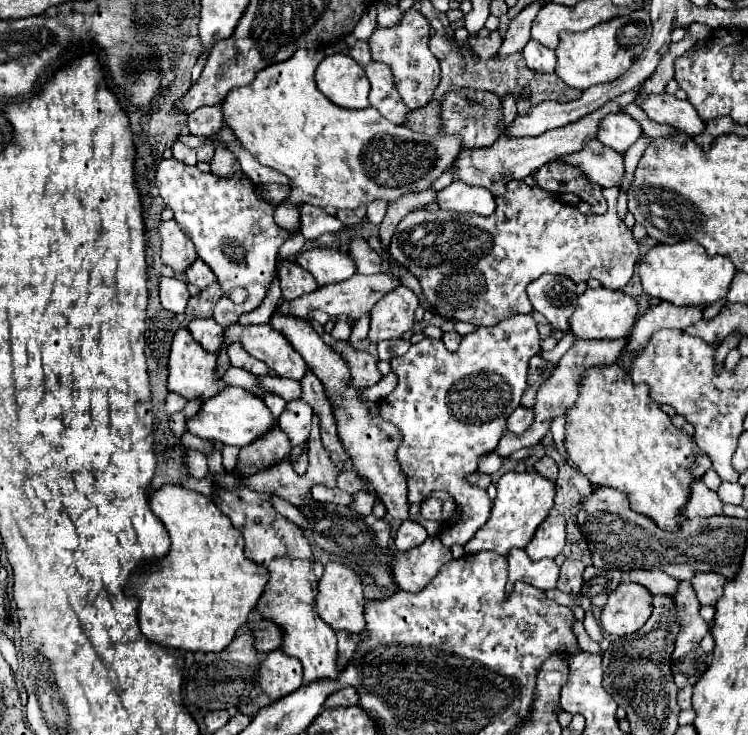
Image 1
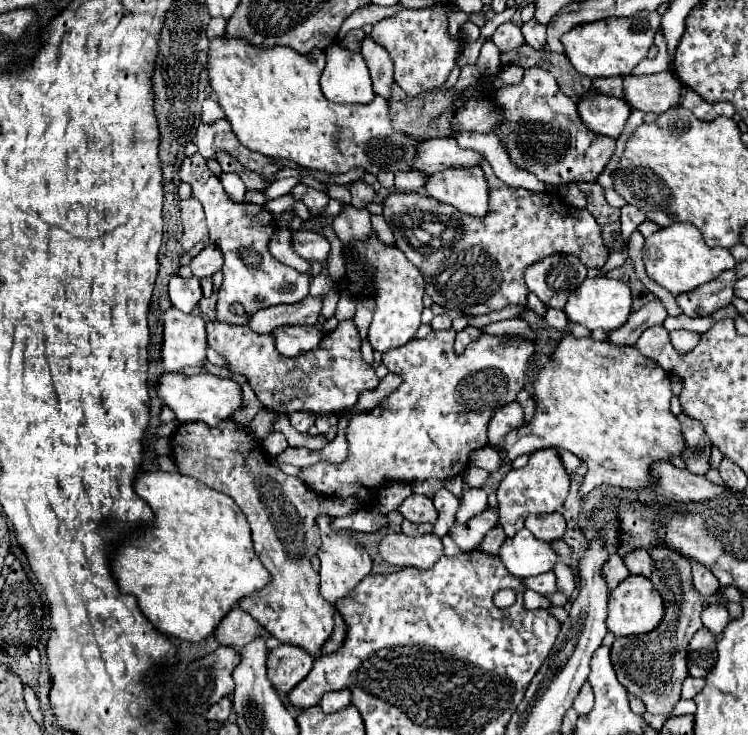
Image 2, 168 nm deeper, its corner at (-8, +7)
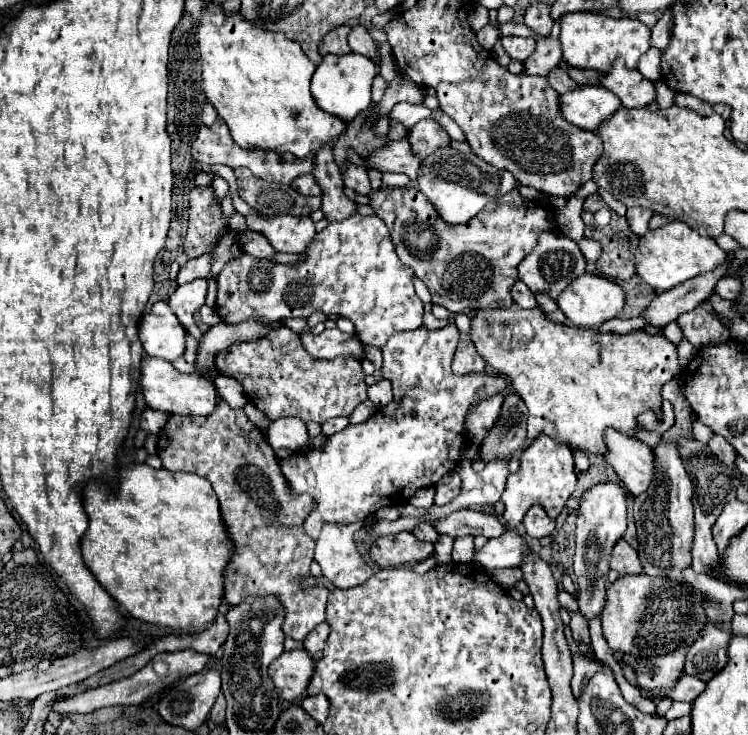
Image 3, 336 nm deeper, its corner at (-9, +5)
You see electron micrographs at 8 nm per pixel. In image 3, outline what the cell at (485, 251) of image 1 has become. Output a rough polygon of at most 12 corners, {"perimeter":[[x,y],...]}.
{"perimeter":[[415,188],[369,198],[455,314],[511,306],[553,208],[519,190],[447,226]]}

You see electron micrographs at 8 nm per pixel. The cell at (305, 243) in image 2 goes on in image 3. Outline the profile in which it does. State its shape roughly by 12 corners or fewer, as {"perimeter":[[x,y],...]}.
{"perimeter":[[247,216],[277,252],[305,254],[315,226],[305,216]]}

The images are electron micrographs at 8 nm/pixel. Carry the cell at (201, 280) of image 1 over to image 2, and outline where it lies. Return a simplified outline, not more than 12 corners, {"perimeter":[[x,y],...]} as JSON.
{"perimeter":[[208,244],[186,266],[182,278],[212,276],[222,268],[222,252]]}

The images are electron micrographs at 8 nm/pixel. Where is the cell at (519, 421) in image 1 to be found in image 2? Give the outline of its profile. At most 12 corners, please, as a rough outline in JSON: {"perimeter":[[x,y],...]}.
{"perimeter":[[518,402],[498,408],[488,424],[488,442],[524,426]]}

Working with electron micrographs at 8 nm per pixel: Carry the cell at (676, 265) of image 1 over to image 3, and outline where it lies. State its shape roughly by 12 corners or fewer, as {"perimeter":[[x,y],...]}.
{"perimeter":[[671,220],[639,240],[635,268],[671,290],[727,262],[715,240]]}

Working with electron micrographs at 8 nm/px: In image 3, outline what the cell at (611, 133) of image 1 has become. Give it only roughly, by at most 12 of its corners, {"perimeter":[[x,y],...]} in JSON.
{"perimeter":[[603,86],[561,94],[567,122],[591,132],[621,108]]}

